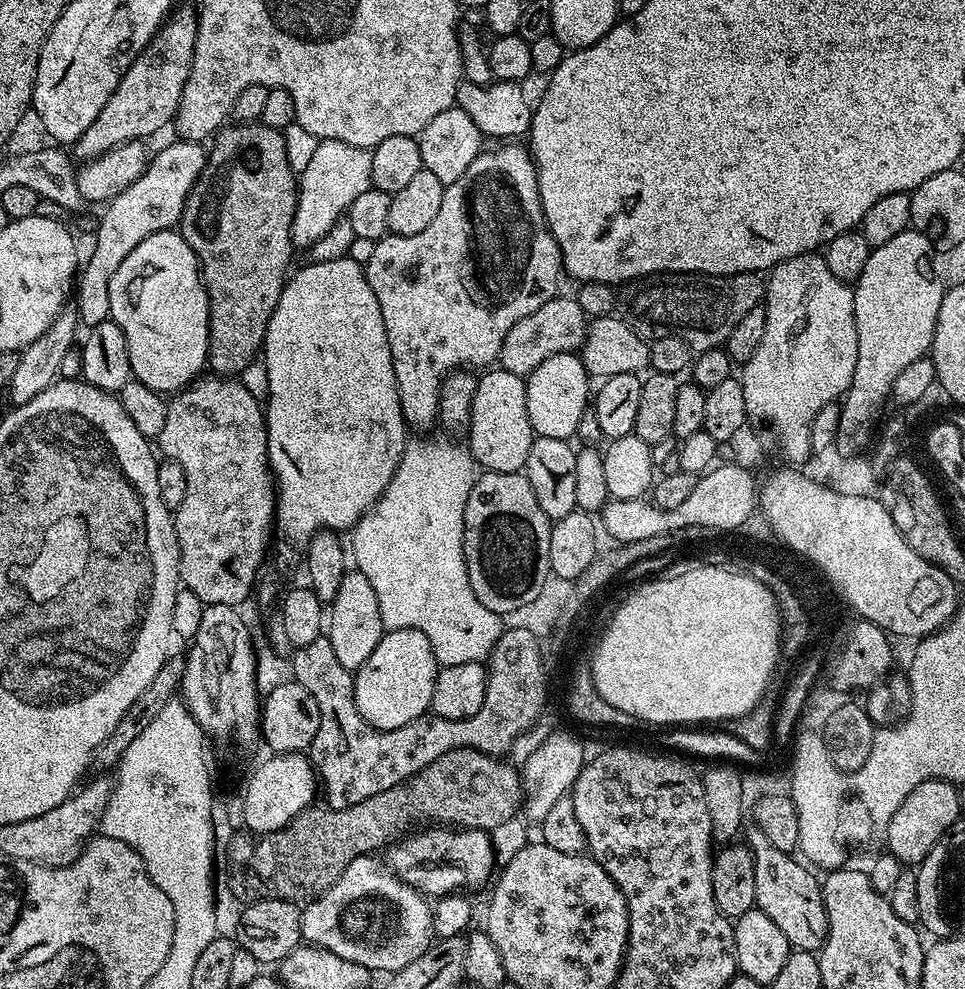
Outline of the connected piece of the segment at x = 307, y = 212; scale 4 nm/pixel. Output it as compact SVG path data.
M337 139L319 141L316 151L300 174L294 222L291 226L295 247L309 249L340 220L352 202L372 187L372 154L367 148L350 146Z

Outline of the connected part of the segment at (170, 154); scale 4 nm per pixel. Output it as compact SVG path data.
M177 139L176 144L168 144L160 153L153 155L148 161L147 168L122 194L118 194L112 200L107 201L104 213L100 216L100 225L96 228L96 245L92 248L92 253L88 256L88 261L83 261L82 267L78 272L78 283L74 288L74 296L78 301L78 311L80 319L85 325L91 326L100 324L102 321L109 319L108 311L110 310L110 278L114 278L114 270L122 266L122 261L142 238L150 238L150 234L158 234L175 229L180 222L180 215L184 209L186 198L190 190L198 182L206 163L206 148L203 143L195 140Z

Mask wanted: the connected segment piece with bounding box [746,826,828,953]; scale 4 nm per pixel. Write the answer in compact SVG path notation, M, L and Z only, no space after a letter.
M752 826L749 829L746 843L752 849L756 907L762 909L766 918L778 925L782 934L786 934L793 949L815 953L828 936L828 919L820 893L822 884L818 876L816 880L817 873L801 863L795 855L775 848L760 828Z

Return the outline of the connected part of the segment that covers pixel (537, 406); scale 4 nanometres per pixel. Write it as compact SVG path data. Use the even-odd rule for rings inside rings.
M559 352L552 358L546 358L546 362L542 362L526 377L526 410L530 414L533 433L536 436L571 441L576 436L578 422L582 422L582 414L590 406L588 383L590 383L588 371L585 370L576 352Z

